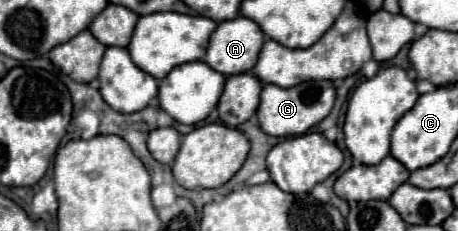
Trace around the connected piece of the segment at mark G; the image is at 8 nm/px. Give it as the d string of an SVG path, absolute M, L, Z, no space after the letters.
M305 81L295 87L283 89L279 85L265 85L261 91L261 103L257 107L257 119L261 129L267 135L291 137L303 135L313 125L323 121L335 103L335 85L333 81Z

